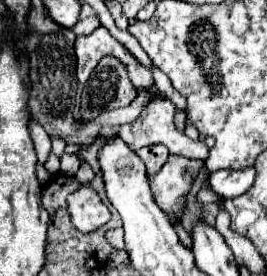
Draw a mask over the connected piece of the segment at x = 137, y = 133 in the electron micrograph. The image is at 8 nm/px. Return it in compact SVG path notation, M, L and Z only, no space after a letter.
M156 98L146 106L146 110L140 114L140 118L136 118L132 124L120 126L116 138L124 140L130 146L130 150L140 150L140 148L152 146L152 144L164 144L170 150L170 154L180 154L180 156L186 156L186 158L206 160L208 158L206 142L200 142L200 140L194 142L184 132L180 132L174 124L174 114L176 114L176 106L168 98Z

